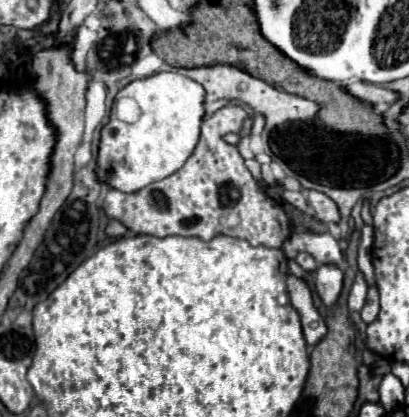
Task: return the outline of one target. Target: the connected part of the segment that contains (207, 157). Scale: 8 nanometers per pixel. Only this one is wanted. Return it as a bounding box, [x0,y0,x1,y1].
[104,104,290,248]

